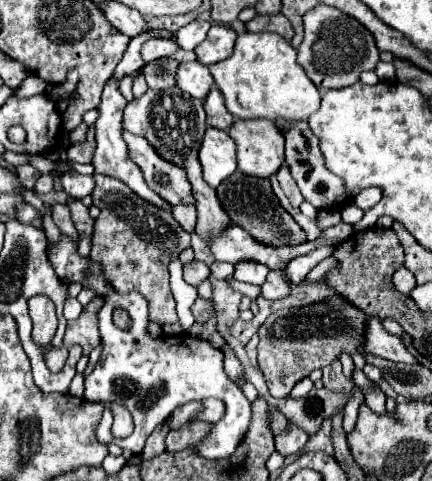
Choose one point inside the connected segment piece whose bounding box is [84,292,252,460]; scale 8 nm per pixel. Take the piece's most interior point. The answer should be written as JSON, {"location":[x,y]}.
{"location":[150,376]}

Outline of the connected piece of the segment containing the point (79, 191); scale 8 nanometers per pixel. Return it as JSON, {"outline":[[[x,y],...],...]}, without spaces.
{"outline":[[[70,170],[61,177],[61,184],[66,194],[70,194],[72,198],[84,198],[84,196],[92,194],[94,178]]]}

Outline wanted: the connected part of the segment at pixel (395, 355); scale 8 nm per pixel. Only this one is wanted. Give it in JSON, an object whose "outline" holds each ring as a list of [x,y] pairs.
{"outline":[[[368,318],[368,340],[364,350],[392,362],[406,362],[406,364],[416,362],[416,358],[406,350],[402,338],[388,334],[376,318]]]}

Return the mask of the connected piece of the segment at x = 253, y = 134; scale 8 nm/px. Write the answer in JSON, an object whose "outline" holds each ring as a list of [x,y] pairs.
{"outline":[[[236,120],[228,134],[236,142],[238,170],[270,178],[284,164],[284,136],[268,120]]]}

